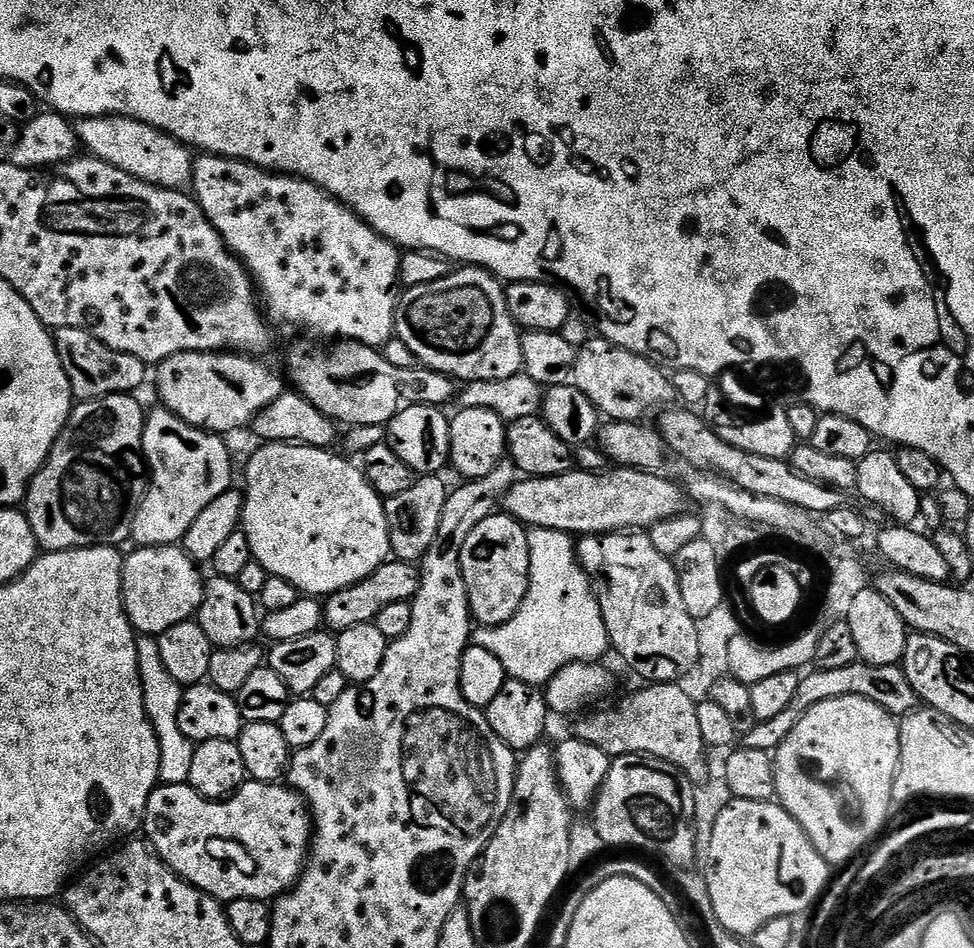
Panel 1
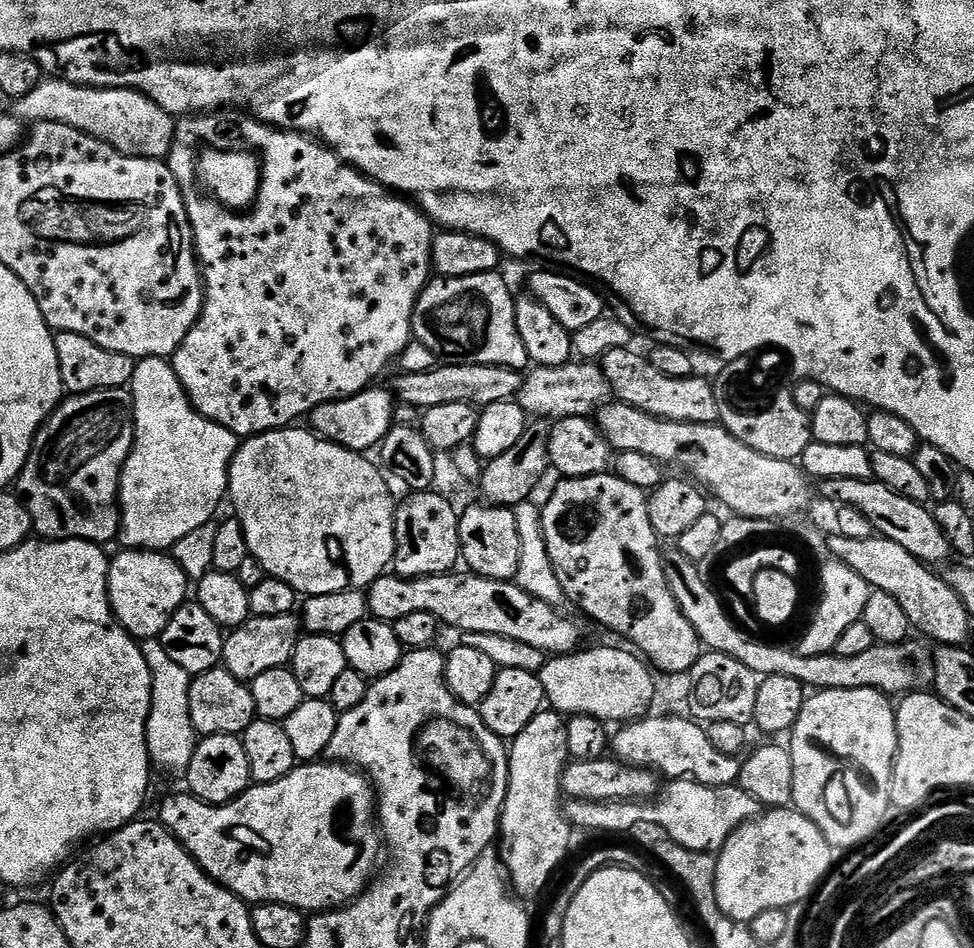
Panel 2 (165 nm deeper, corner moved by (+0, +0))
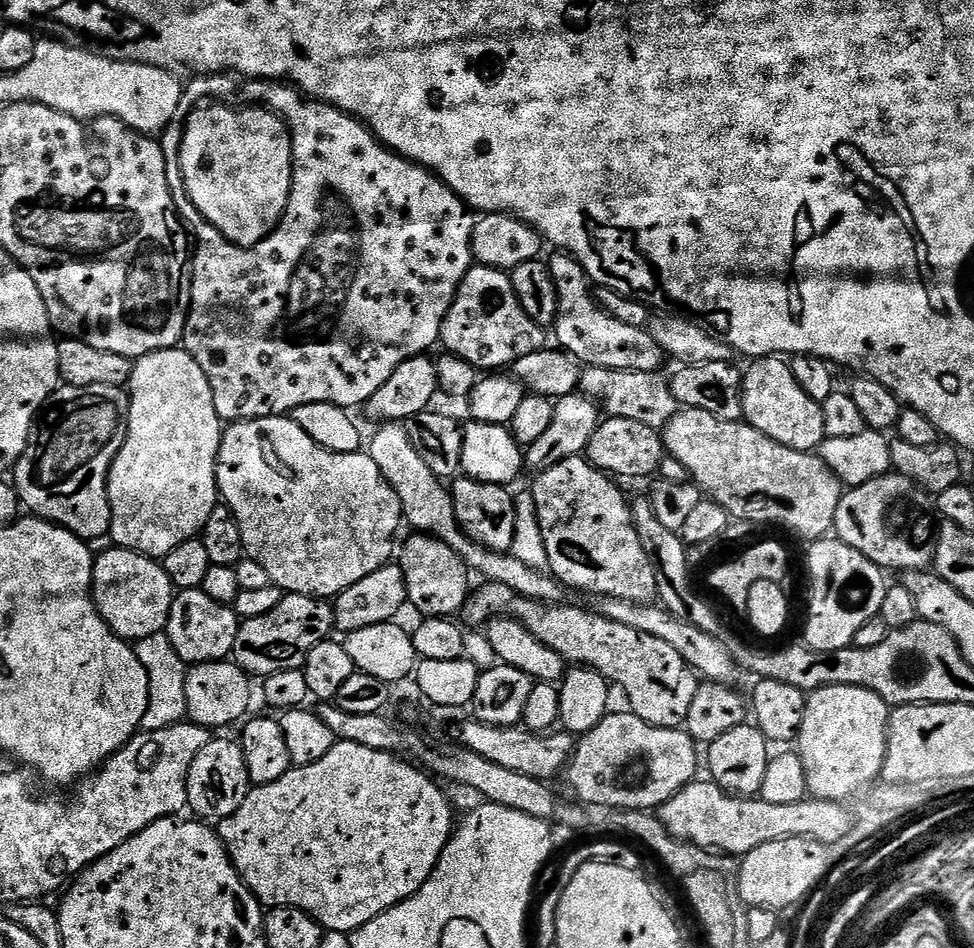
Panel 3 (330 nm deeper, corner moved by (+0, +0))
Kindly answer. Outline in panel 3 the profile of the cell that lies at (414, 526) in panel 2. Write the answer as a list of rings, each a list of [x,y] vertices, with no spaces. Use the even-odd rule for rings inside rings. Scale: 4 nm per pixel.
[[[412,534],[404,544],[404,553],[398,556],[398,563],[404,569],[404,577],[407,580],[408,604],[416,607],[421,612],[421,617],[455,617],[468,601],[470,569],[463,558],[437,536]]]

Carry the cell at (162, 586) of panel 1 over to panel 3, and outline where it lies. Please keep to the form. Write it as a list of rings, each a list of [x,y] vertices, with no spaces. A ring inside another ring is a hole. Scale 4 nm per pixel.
[[[111,546],[94,560],[94,599],[100,616],[116,635],[129,642],[164,632],[174,595],[174,585],[163,563],[131,548]]]

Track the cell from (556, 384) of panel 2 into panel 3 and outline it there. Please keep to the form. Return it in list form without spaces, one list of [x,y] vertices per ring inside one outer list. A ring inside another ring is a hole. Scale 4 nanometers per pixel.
[[[613,368],[583,369],[580,388],[585,396],[598,401],[608,416],[621,416],[636,422],[646,422],[651,428],[660,430],[674,418],[678,410],[675,394],[667,375],[642,370],[614,370]]]

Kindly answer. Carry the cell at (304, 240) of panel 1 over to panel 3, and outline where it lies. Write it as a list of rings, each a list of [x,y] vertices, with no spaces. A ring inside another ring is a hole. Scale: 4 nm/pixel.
[[[208,74],[203,78],[196,78],[196,80],[191,85],[190,83],[185,87],[184,93],[182,94],[182,102],[178,102],[178,110],[174,113],[174,118],[170,121],[167,128],[164,129],[162,133],[162,147],[164,149],[164,157],[166,158],[166,166],[168,167],[168,179],[174,182],[174,195],[176,197],[176,203],[182,213],[182,219],[189,229],[194,230],[194,236],[196,236],[200,241],[195,241],[194,252],[195,255],[191,257],[190,260],[190,271],[192,274],[192,305],[188,307],[188,321],[184,327],[184,339],[182,341],[182,347],[185,352],[188,352],[193,356],[198,362],[198,366],[202,366],[202,374],[206,374],[206,382],[210,382],[210,390],[214,394],[214,406],[218,410],[221,421],[224,422],[235,422],[238,420],[257,420],[258,418],[266,418],[267,416],[288,416],[289,414],[295,413],[302,406],[310,406],[314,402],[326,402],[327,404],[337,404],[340,408],[346,408],[349,410],[356,410],[361,406],[364,406],[372,395],[376,394],[379,389],[381,389],[382,384],[394,374],[394,370],[397,370],[398,366],[406,362],[412,356],[422,356],[425,355],[432,347],[437,347],[438,341],[440,339],[440,331],[442,330],[442,322],[446,318],[446,314],[450,310],[450,306],[454,302],[454,298],[458,294],[460,289],[460,284],[466,278],[466,274],[471,268],[474,267],[474,261],[472,259],[472,235],[474,234],[474,226],[476,225],[477,217],[473,215],[466,201],[455,192],[453,188],[449,186],[445,180],[441,180],[435,172],[431,172],[428,168],[424,168],[420,164],[415,164],[414,161],[408,160],[404,156],[400,156],[399,153],[393,151],[392,148],[385,146],[380,137],[377,136],[371,128],[364,122],[361,122],[356,117],[352,116],[349,112],[344,112],[341,108],[336,108],[332,104],[325,103],[323,100],[317,100],[315,98],[305,98],[303,95],[297,94],[295,91],[283,92],[283,87],[272,86],[268,89],[268,94],[270,96],[270,104],[274,104],[274,108],[290,118],[292,124],[296,124],[294,128],[294,144],[296,144],[296,150],[294,150],[294,156],[290,156],[290,194],[282,202],[282,211],[279,213],[278,219],[275,221],[274,227],[271,232],[267,233],[257,244],[252,244],[249,248],[243,248],[240,244],[235,244],[232,240],[227,240],[220,232],[208,232],[208,220],[204,217],[203,207],[200,204],[194,203],[190,200],[188,196],[188,191],[186,191],[186,186],[180,178],[180,170],[184,168],[182,162],[176,160],[176,148],[178,148],[178,136],[180,136],[180,128],[182,128],[182,118],[184,114],[188,112],[188,108],[202,96],[202,94],[208,94],[212,90],[234,90],[236,89],[238,80],[235,75],[232,74]]]

